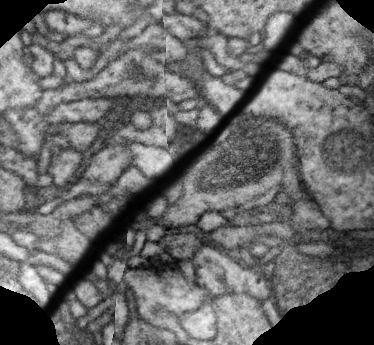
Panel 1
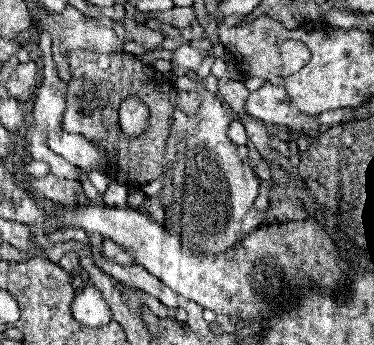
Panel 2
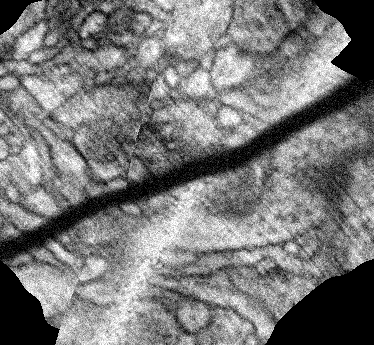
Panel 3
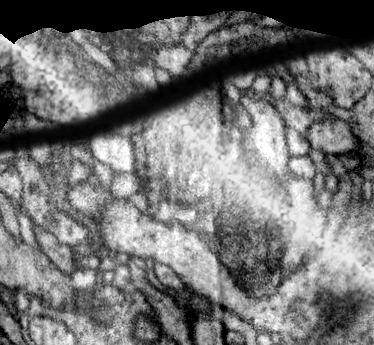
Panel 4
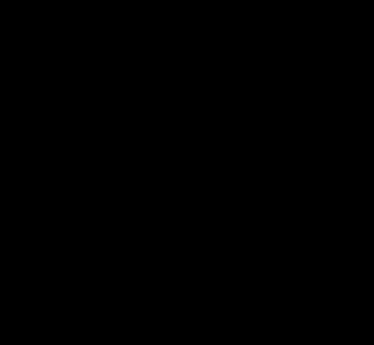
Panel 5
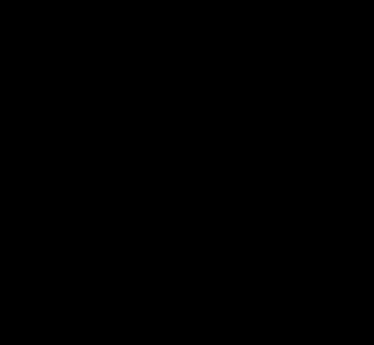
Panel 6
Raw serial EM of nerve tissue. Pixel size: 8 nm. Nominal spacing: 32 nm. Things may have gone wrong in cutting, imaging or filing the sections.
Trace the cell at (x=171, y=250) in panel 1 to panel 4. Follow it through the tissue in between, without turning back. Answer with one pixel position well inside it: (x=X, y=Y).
(x=296, y=118)

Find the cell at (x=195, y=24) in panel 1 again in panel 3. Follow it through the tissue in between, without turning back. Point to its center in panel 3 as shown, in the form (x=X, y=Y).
(x=98, y=294)

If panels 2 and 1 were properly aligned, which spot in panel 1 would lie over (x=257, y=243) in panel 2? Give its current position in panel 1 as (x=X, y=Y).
(x=312, y=168)

